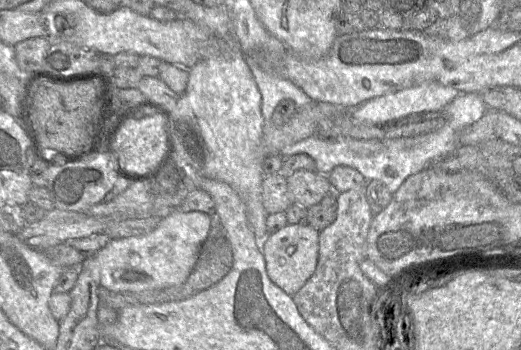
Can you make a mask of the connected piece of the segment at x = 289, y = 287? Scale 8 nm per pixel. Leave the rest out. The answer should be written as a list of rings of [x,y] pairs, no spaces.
[[[287,224],[261,241],[270,280],[290,296],[295,295],[315,272],[319,257],[319,232],[309,225]]]

